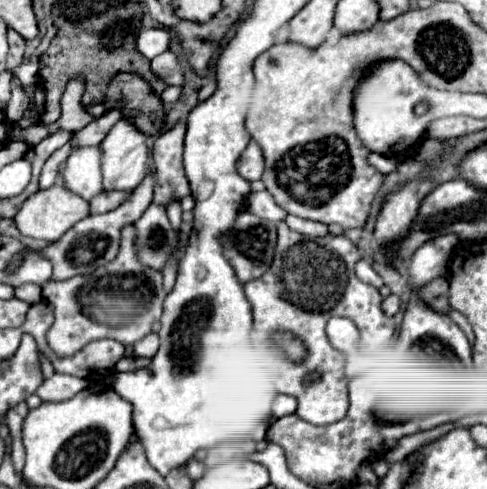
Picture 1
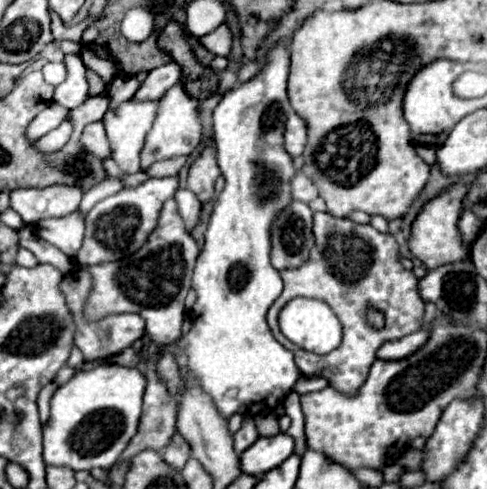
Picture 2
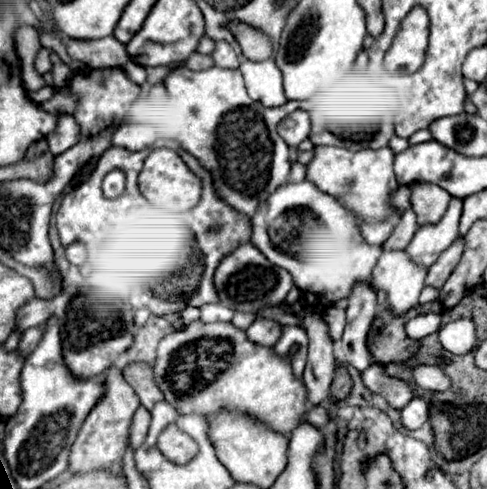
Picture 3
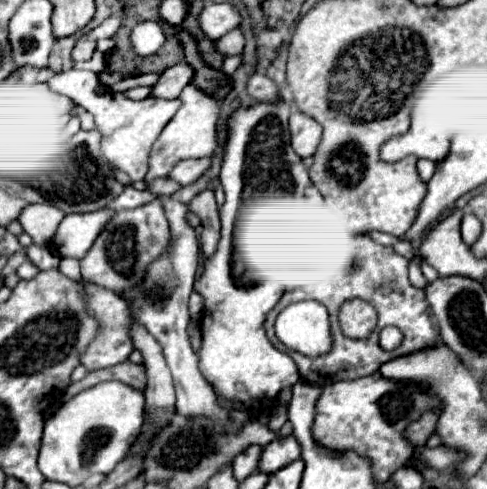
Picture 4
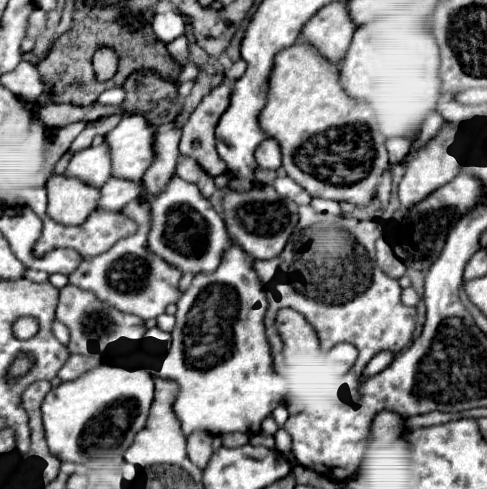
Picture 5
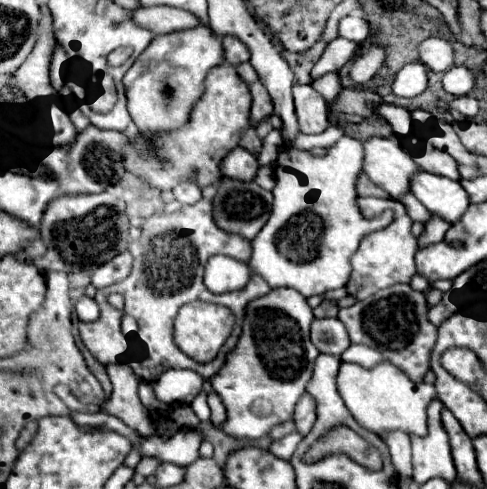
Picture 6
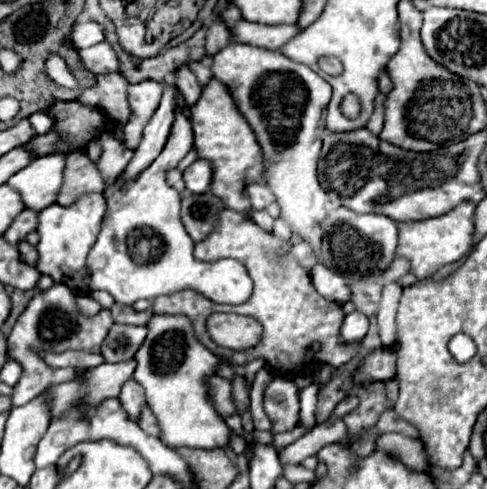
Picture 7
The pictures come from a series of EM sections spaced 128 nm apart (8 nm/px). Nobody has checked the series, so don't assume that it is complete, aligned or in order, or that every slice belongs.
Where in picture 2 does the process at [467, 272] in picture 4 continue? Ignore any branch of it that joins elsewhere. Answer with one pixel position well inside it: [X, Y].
[435, 240]

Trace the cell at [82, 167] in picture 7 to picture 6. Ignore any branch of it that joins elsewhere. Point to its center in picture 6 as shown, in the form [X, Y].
[365, 189]

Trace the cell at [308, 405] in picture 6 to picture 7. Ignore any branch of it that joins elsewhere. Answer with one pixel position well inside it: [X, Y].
[132, 396]

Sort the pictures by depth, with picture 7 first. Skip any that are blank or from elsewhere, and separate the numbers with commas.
7, 6, 3, 5, 1, 2, 4

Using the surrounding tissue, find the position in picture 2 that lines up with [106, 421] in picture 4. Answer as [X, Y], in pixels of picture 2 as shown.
[106, 411]

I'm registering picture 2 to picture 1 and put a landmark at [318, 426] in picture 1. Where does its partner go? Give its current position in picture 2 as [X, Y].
[341, 406]

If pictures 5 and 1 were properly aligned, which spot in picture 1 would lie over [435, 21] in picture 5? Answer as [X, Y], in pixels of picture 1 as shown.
[405, 33]

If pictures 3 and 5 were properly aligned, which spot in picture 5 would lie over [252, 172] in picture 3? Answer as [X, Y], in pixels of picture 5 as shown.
[210, 311]

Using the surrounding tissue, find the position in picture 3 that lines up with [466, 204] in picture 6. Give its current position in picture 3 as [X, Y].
[469, 199]

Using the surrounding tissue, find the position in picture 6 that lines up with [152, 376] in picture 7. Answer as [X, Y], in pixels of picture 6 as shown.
[296, 369]

